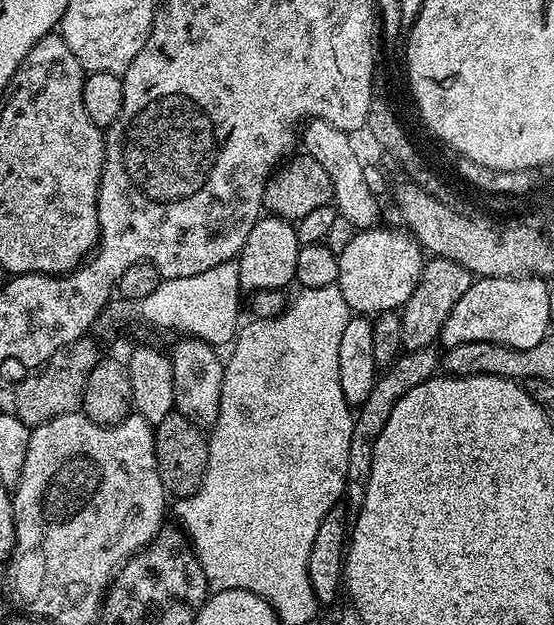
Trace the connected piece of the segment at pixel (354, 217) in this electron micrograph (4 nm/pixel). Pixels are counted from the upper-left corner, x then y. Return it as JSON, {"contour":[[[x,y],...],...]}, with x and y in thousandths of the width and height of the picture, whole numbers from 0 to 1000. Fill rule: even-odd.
{"contour":[[[583,190],[558,192],[542,210],[543,240],[560,248],[597,285],[603,298],[599,323],[608,331],[612,344],[617,344],[621,354],[634,357],[641,366],[659,366],[684,355],[684,320],[657,290],[657,256],[646,250],[646,242],[632,222],[637,221],[626,211],[606,206],[606,200]]]}

